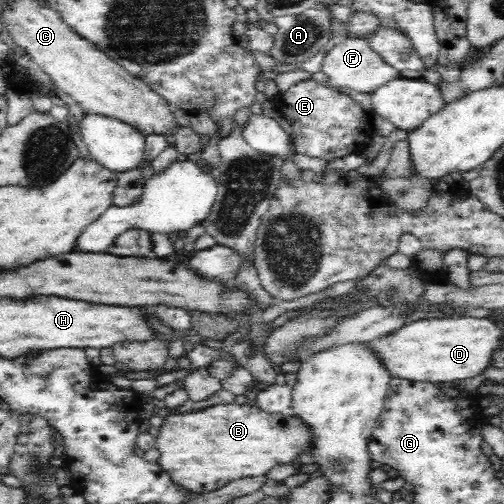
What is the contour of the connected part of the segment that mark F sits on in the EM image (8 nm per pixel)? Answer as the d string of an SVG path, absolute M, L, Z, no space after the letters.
M343 36L339 41L336 41L328 48L322 60L320 72L326 74L328 86L349 88L356 90L356 92L367 92L370 94L379 86L400 76L400 72L384 60L383 56L376 49L372 48L370 38L368 37L352 38Z

